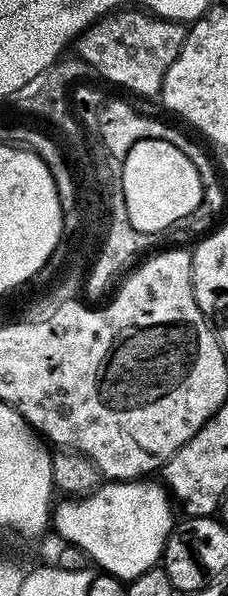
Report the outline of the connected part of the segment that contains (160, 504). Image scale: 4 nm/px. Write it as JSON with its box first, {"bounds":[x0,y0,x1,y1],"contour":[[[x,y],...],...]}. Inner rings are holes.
{"bounds":[53,480,177,580],"contour":[[[132,480],[130,482],[104,481],[94,492],[86,496],[71,496],[54,507],[53,530],[60,534],[64,543],[76,546],[87,554],[92,563],[99,565],[100,571],[124,580],[141,576],[149,567],[162,559],[163,549],[171,529],[177,521],[173,509],[173,499],[166,487],[155,480]]]}

